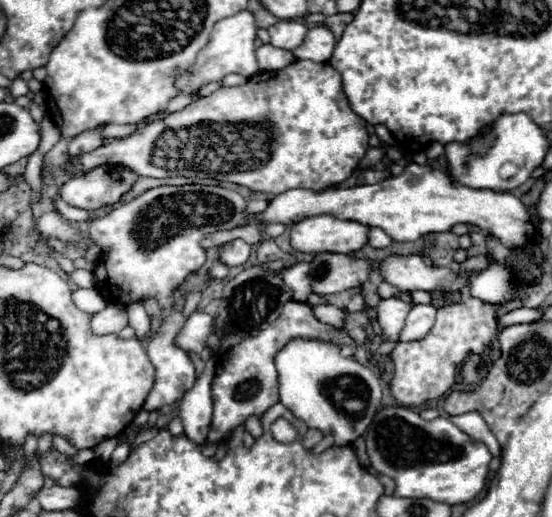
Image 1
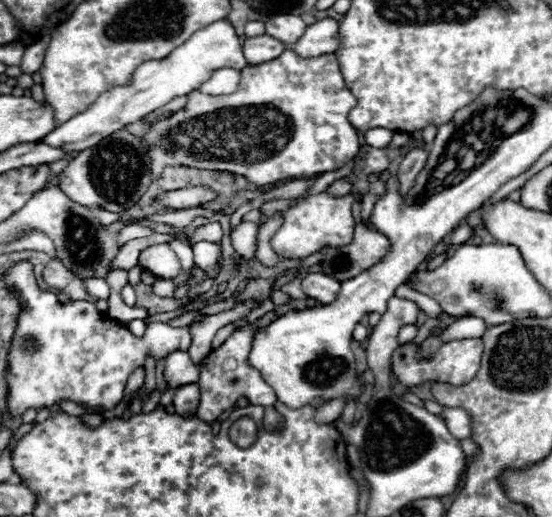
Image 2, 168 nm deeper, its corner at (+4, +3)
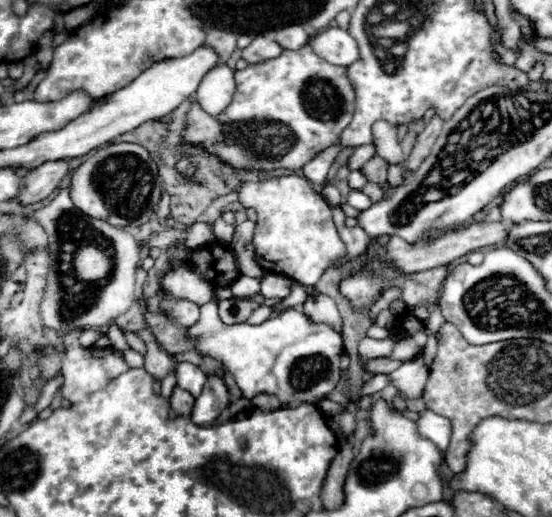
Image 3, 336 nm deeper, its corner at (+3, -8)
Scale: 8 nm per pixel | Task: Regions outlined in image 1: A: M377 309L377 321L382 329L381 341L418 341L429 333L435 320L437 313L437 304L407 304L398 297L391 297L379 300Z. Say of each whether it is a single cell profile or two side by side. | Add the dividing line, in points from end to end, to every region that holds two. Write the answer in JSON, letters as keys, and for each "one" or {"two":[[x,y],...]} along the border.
{"A":{"two":[[414,305],[404,318],[399,339]]}}

